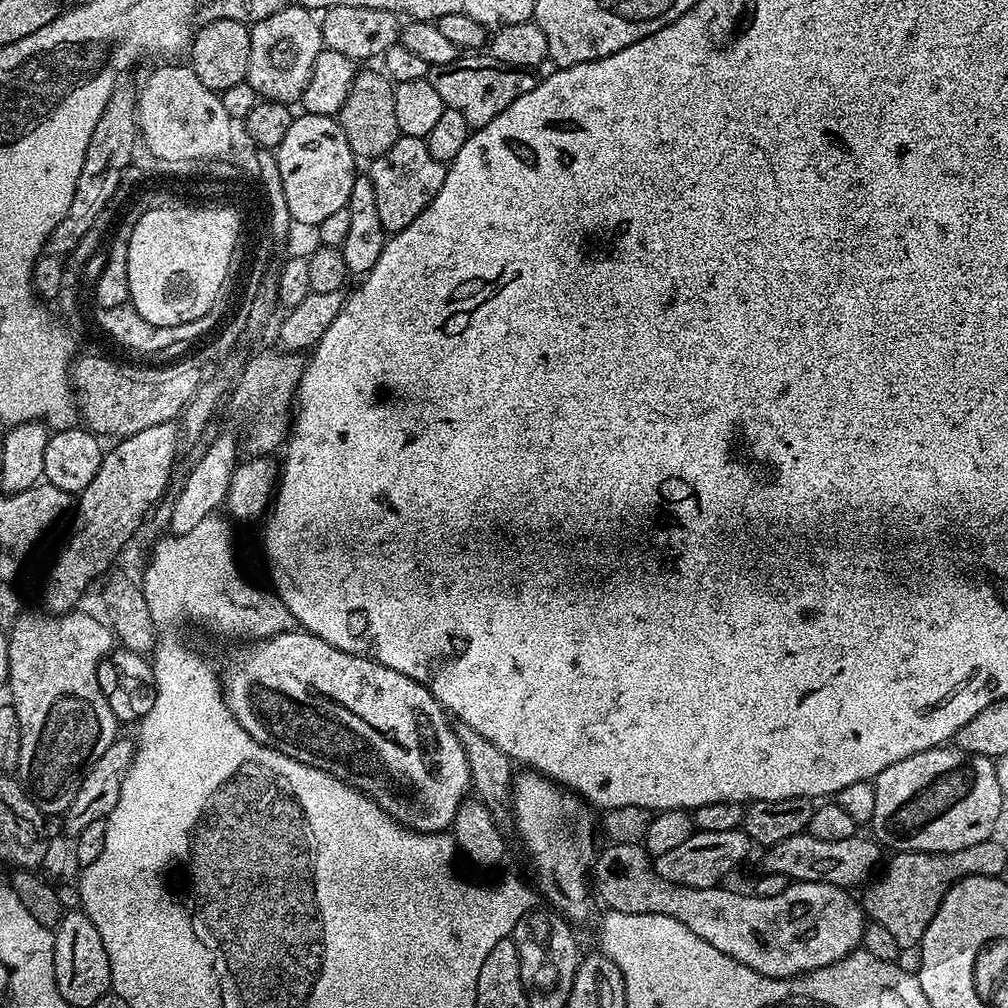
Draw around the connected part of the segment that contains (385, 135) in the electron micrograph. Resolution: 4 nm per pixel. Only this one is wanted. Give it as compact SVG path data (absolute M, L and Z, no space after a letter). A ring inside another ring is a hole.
M357 71L356 76L352 79L350 90L346 94L346 102L342 102L338 119L342 126L342 134L346 134L346 142L350 142L350 150L361 161L371 162L384 156L394 146L394 142L399 140L401 135L398 130L398 118L394 118L394 84L384 75L383 71L364 72Z

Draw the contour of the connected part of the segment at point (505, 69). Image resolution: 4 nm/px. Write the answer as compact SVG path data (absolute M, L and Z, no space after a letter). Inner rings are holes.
M464 54L449 64L435 65L431 69L430 79L434 90L442 94L442 102L458 110L458 114L462 114L473 129L478 129L498 118L498 114L502 114L502 110L506 110L514 98L522 98L522 94L534 90L538 83L536 75L535 71L527 68L506 66L506 62L498 62L490 54Z

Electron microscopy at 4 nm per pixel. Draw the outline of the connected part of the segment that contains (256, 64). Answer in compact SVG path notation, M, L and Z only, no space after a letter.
M289 4L277 13L251 25L250 63L246 82L261 99L292 104L299 101L317 60L323 40L317 17L311 9Z

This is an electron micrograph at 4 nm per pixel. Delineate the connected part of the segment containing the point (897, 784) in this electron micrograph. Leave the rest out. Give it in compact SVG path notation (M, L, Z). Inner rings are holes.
M941 746L939 748L931 748L925 752L914 754L910 758L902 758L902 762L894 762L890 766L886 766L886 770L882 770L882 774L878 774L874 781L874 818L870 825L870 832L873 837L885 849L892 848L893 853L897 852L953 852L954 850L966 850L966 846L974 846L977 842L993 839L996 823L1000 820L1000 811L1004 808L1004 800L1006 793L998 786L998 776L996 774L996 765L987 756L975 756L969 752L955 746Z

